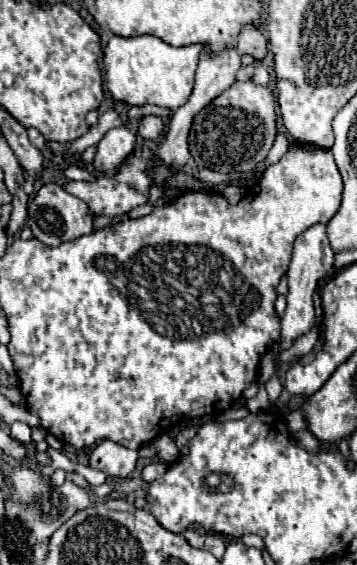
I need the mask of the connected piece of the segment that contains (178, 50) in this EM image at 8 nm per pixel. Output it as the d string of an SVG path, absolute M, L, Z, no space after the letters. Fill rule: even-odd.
M112 35L104 47L104 75L106 87L114 101L128 105L158 105L170 111L176 111L184 105L192 93L194 73L198 67L198 55L202 45L172 47L158 37L140 35L140 37L118 37Z

